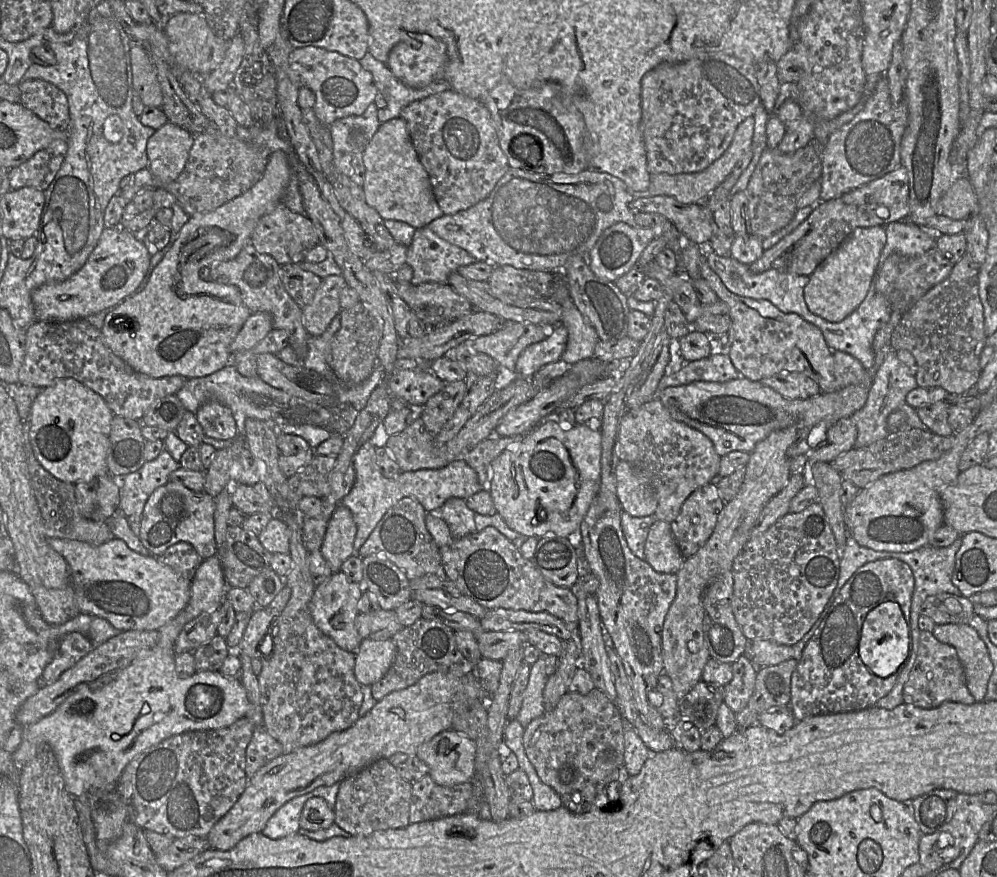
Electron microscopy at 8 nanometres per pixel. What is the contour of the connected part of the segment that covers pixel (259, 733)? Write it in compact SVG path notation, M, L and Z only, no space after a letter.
M263 725L256 726L246 748L246 776L251 778L262 766L283 754L283 747Z

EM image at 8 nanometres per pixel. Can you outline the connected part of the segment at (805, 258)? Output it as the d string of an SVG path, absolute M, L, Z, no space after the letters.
M841 198L818 202L814 211L800 226L772 248L764 251L759 259L749 265L749 270L753 274L758 274L773 267L780 271L810 276L856 228L885 225L885 220L875 211L847 204Z

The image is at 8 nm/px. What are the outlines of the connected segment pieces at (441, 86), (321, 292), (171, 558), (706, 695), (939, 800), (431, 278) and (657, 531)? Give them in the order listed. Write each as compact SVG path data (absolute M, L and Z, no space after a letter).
M369 52L359 62L365 70L372 74L377 90L386 101L386 107L378 109L380 123L400 117L403 109L414 101L451 90L449 82L444 79L422 88L409 87L398 80L386 64L376 60Z
M330 275L322 278L312 300L302 308L304 327L311 336L323 334L333 318L341 312L340 293L346 286L347 283L342 275Z
M178 542L171 545L156 559L191 581L198 566L203 561L194 547L187 542Z
M700 680L679 700L680 717L701 731L716 725L719 706L724 702L724 687Z
M936 789L910 802L922 834L932 834L952 819L957 795L955 790Z
M427 226L416 229L412 242L408 247L406 265L413 269L411 283L418 285L425 282L446 284L449 276L457 272L461 266L478 262L467 251L437 236Z
M656 520L645 542L645 560L659 573L676 574L685 557L672 533L670 523Z

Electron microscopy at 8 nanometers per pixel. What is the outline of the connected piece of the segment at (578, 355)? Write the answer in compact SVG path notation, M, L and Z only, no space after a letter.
M565 278L558 284L552 297L546 298L556 301L562 307L560 323L568 331L566 348L561 359L571 365L593 358L596 344L600 341L596 330L585 320L575 306Z

